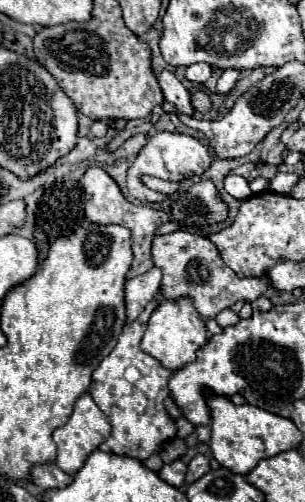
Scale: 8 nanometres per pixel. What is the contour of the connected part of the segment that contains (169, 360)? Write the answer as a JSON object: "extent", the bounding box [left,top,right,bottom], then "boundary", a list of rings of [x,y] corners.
{"extent":[140,300,208,370],"boundary":[[[162,300],[160,308],[150,316],[148,328],[142,336],[140,348],[142,352],[156,358],[168,370],[180,370],[182,366],[196,360],[196,352],[208,344],[208,330],[204,318],[192,308],[192,300]]]}

